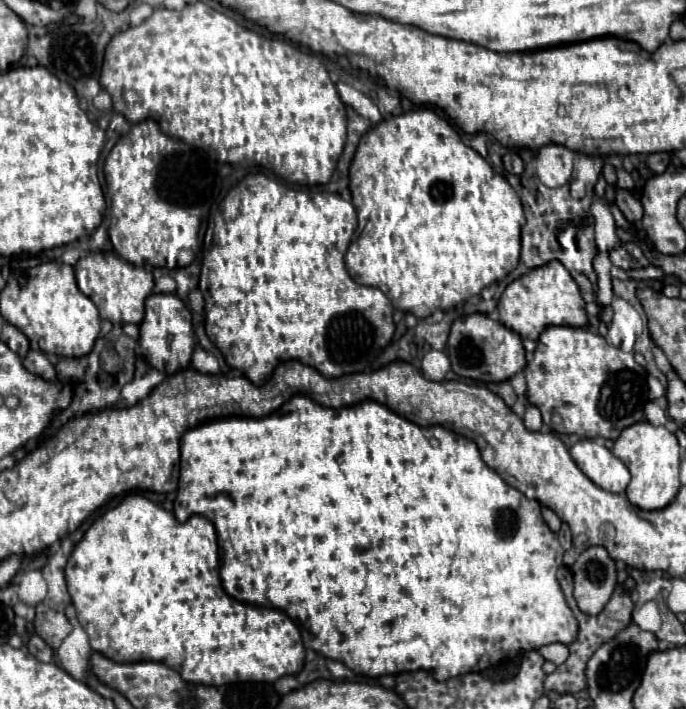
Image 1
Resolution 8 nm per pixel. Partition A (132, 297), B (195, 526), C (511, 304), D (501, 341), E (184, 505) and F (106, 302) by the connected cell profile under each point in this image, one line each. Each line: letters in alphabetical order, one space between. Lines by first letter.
A F
B
C
D
E

